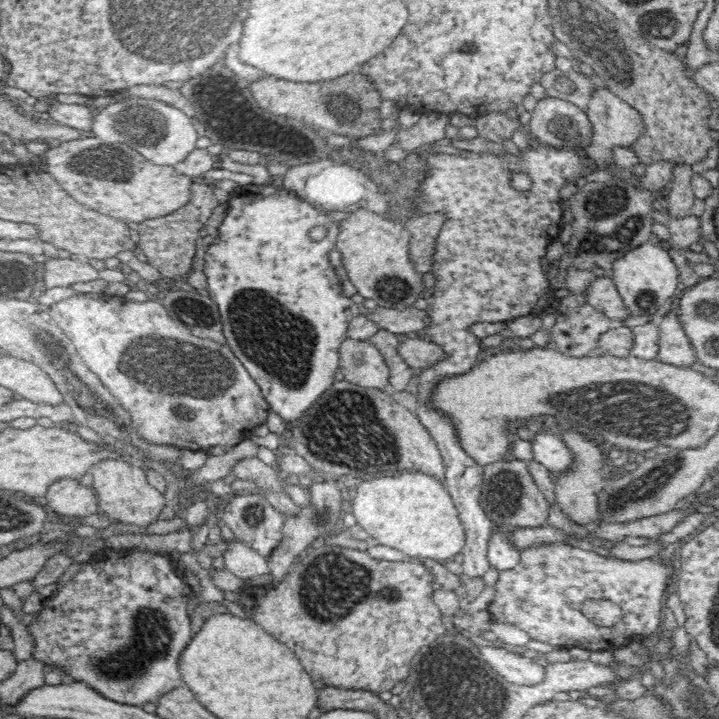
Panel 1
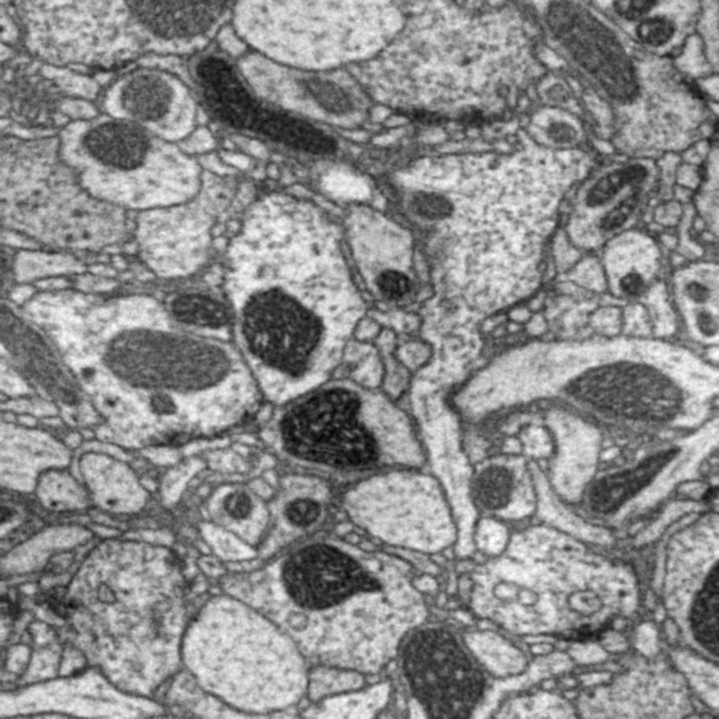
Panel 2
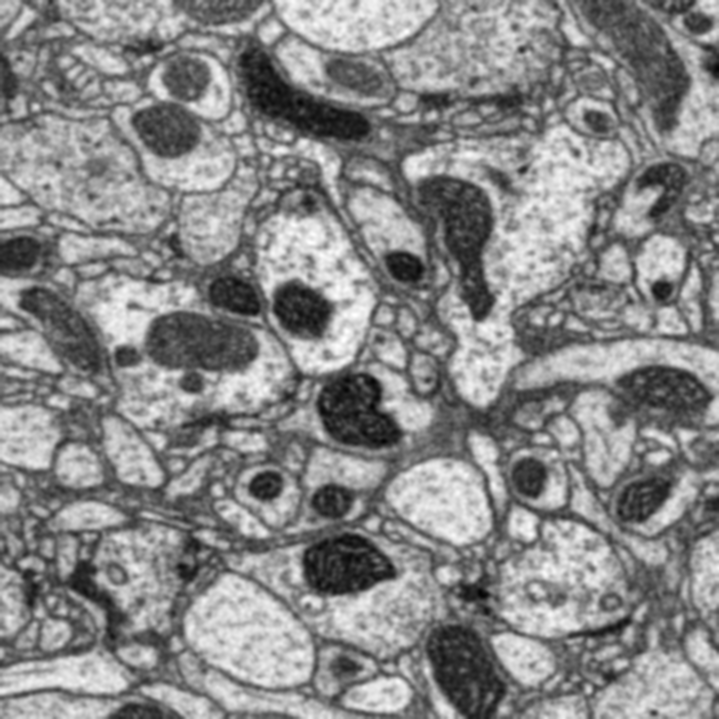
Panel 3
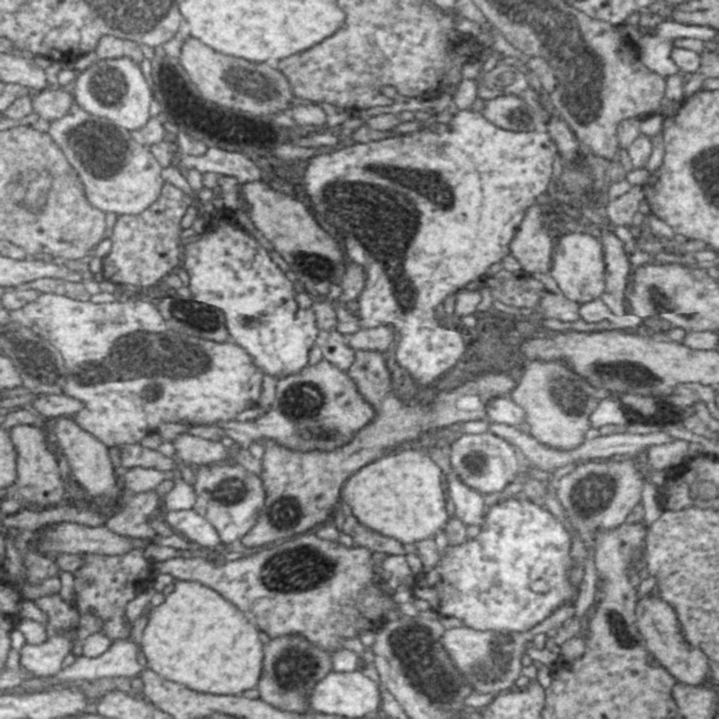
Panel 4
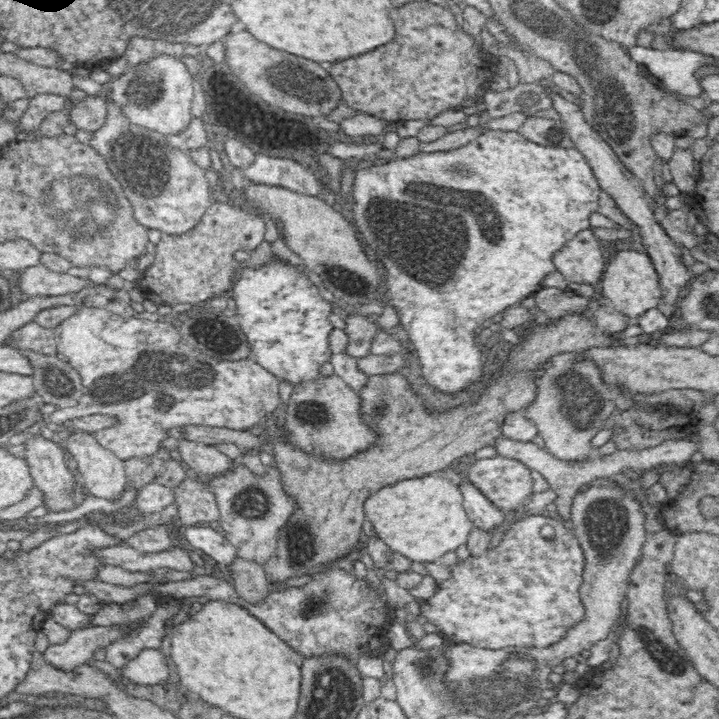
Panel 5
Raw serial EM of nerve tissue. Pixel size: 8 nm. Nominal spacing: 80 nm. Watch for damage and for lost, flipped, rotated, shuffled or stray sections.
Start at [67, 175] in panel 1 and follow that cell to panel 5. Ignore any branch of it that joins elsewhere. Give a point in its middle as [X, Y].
[163, 190]

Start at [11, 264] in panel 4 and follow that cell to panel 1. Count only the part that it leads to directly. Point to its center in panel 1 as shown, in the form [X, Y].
[59, 273]

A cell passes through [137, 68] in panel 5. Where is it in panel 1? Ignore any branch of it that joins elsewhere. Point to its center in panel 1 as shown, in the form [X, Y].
[157, 131]

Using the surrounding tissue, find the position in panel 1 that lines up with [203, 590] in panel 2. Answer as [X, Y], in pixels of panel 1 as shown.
[205, 602]

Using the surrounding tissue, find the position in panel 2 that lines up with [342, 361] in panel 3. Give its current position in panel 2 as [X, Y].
[312, 377]

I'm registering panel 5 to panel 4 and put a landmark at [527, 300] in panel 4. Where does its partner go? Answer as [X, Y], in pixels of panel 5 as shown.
[578, 316]

